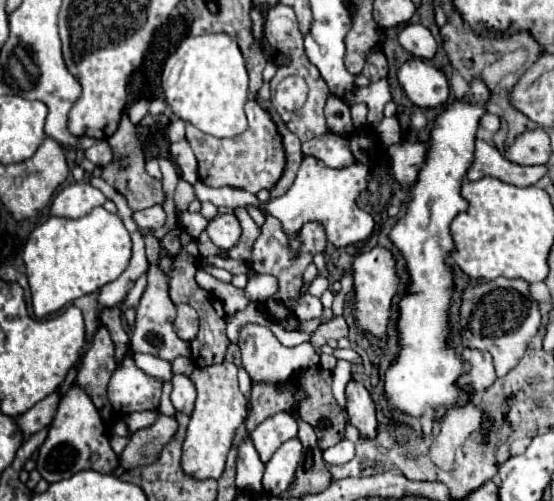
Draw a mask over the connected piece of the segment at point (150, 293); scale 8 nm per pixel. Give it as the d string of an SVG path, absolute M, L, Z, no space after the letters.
M151 264L147 280L149 280L149 284L147 284L147 288L145 288L145 292L141 296L139 306L137 306L137 320L135 320L135 326L133 326L133 332L131 332L131 350L133 352L153 354L153 356L169 360L169 362L173 362L179 354L189 356L189 344L179 340L179 336L173 330L175 304L171 302L171 298L167 294L167 278L157 268L157 264Z

